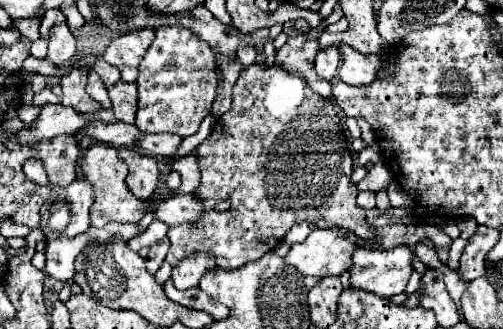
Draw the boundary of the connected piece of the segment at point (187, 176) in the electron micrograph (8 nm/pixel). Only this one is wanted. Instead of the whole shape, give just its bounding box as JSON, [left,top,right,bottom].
[172,155,200,193]

